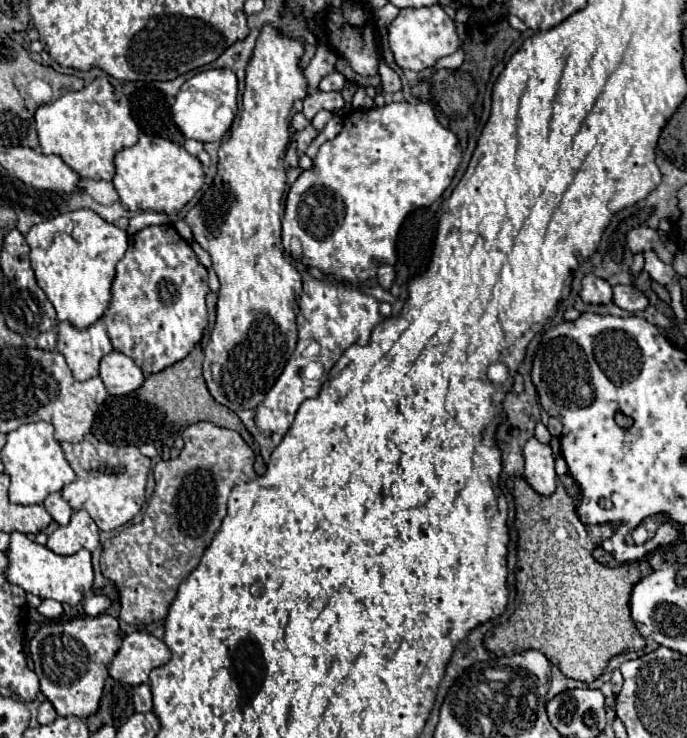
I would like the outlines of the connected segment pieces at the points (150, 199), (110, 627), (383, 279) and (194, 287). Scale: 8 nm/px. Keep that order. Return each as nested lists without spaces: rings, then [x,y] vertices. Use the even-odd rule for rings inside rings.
[[[142,135],[134,147],[116,153],[114,165],[116,175],[112,183],[120,195],[120,203],[124,205],[124,209],[132,213],[158,211],[176,221],[182,207],[204,185],[202,163],[196,157],[192,157],[184,147],[174,145],[172,141],[156,135]]]
[[[106,613],[72,621],[52,621],[34,633],[28,643],[34,661],[34,673],[40,679],[44,697],[54,705],[60,717],[76,715],[86,719],[98,709],[102,687],[108,677],[106,667],[120,649],[120,643],[118,619]]]
[[[382,265],[378,269],[378,283],[388,291],[392,287],[392,281],[394,281],[394,267],[392,265]]]
[[[172,223],[152,225],[130,235],[126,255],[116,265],[112,301],[104,313],[114,349],[128,355],[144,375],[184,359],[208,325],[204,303],[208,291],[206,269]]]

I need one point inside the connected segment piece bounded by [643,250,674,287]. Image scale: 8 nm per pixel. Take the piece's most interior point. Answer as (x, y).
(661, 272)

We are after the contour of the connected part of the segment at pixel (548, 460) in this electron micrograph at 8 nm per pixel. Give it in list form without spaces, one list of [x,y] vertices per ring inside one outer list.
[[[530,437],[524,445],[524,477],[528,485],[540,495],[552,495],[556,489],[554,457],[548,445]]]

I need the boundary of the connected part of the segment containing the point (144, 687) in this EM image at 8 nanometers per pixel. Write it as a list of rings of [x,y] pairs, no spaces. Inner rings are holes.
[[[148,683],[136,685],[136,687],[134,687],[134,693],[132,693],[132,701],[134,701],[134,709],[136,709],[138,713],[148,713],[148,711],[152,711],[150,685],[148,685]]]

